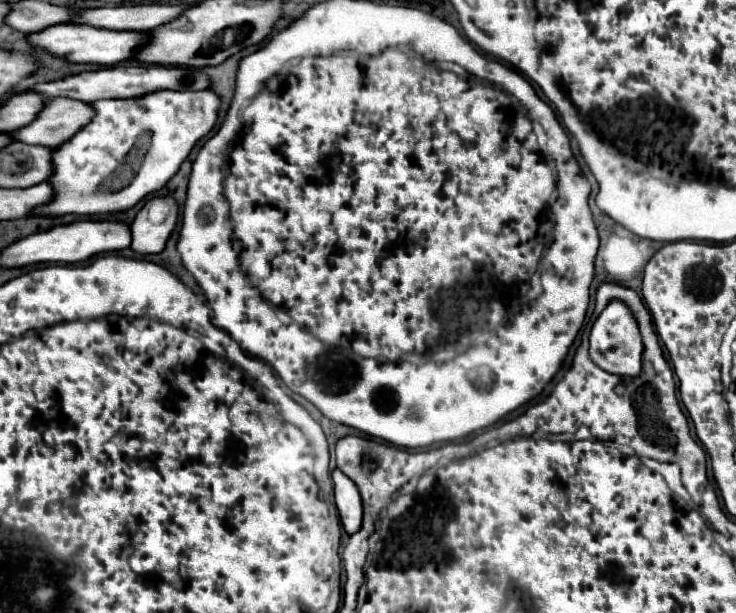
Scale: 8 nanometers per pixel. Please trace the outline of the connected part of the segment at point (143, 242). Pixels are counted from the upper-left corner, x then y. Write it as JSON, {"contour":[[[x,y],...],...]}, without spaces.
{"contour":[[[168,198],[168,216],[164,218],[164,222],[160,224],[152,224],[148,220],[148,210],[150,210],[150,202],[136,214],[130,230],[132,230],[132,244],[130,250],[142,256],[148,254],[158,254],[164,250],[164,244],[168,240],[168,236],[172,234],[174,226],[176,226],[176,216],[178,216],[178,206],[172,198]]]}

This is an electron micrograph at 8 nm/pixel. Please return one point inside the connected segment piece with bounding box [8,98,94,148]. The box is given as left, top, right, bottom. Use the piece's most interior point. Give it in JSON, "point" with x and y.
{"point":[59,118]}

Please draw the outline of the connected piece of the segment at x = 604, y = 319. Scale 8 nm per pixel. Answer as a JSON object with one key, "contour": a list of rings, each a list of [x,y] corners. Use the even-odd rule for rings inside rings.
{"contour":[[[612,300],[608,308],[598,316],[590,332],[590,358],[602,370],[618,376],[638,376],[640,374],[640,358],[642,358],[642,340],[638,332],[638,324],[628,312],[628,308]]]}

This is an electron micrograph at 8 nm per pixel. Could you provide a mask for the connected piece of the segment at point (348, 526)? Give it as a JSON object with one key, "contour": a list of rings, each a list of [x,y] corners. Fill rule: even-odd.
{"contour":[[[332,470],[334,480],[334,502],[338,508],[340,522],[348,534],[354,534],[362,524],[362,500],[352,480],[340,470]]]}

